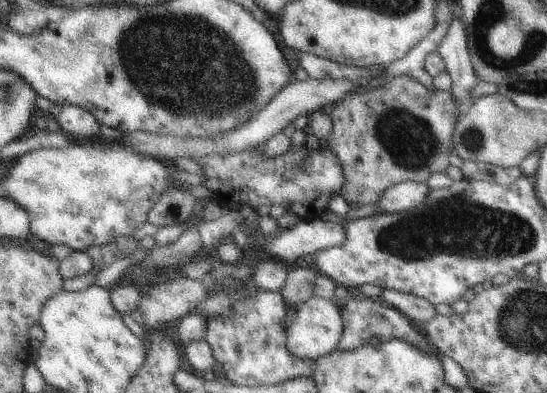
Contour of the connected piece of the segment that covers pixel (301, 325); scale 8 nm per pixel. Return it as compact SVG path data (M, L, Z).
M310 297L297 311L296 319L287 329L287 349L294 356L316 362L318 358L331 353L340 342L343 333L341 311L330 299Z

